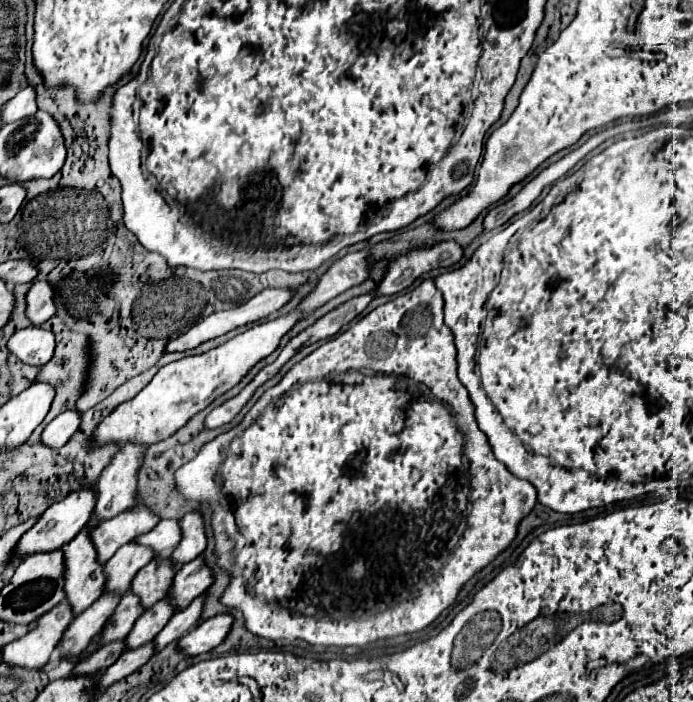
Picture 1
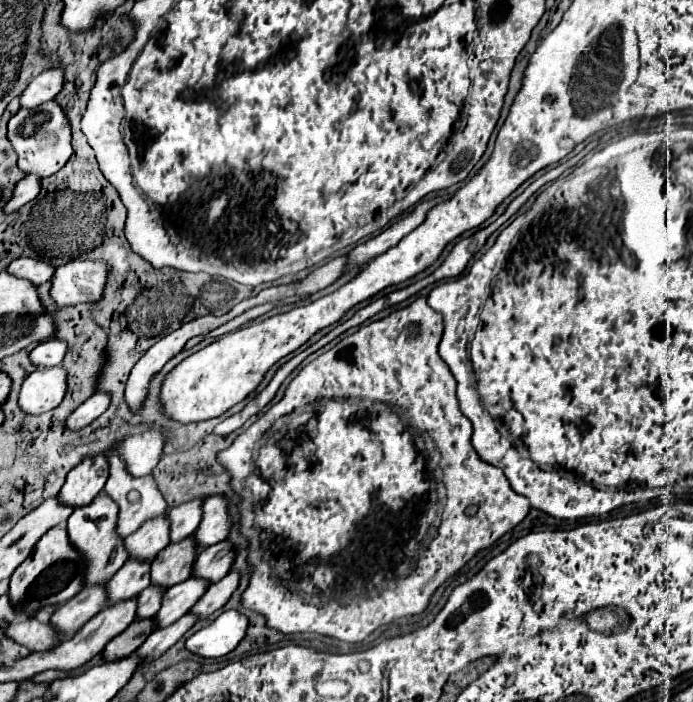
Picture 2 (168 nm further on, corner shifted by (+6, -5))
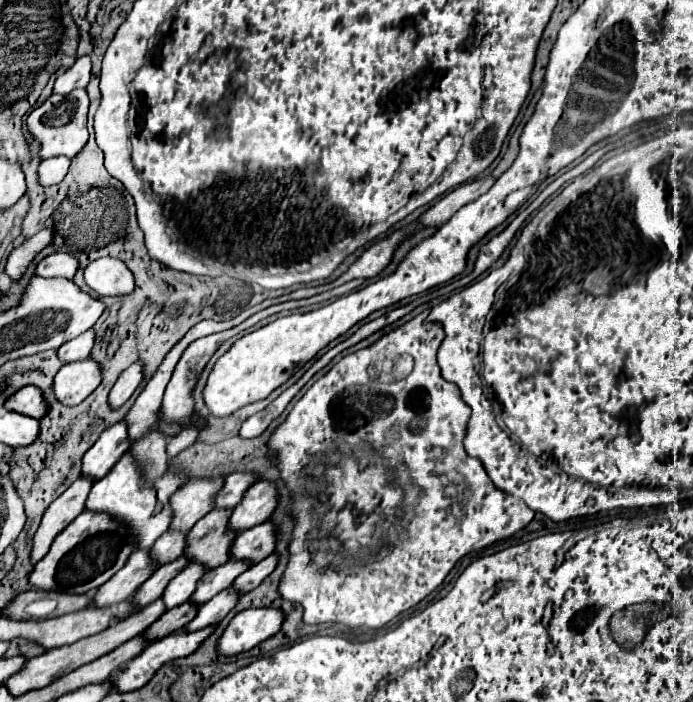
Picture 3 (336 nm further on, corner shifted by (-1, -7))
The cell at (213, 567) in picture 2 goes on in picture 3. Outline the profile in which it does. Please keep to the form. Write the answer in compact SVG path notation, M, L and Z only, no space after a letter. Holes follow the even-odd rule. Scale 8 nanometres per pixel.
M264 522L236 534L230 546L230 558L256 564L274 552L274 544L274 528L270 522Z

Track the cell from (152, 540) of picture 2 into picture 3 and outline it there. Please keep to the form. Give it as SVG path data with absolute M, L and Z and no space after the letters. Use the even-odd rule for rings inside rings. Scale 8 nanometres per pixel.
M222 478L194 480L180 486L180 490L172 494L172 526L168 526L168 530L184 530L184 534L188 534L188 530L212 510L212 496L220 490L222 482Z

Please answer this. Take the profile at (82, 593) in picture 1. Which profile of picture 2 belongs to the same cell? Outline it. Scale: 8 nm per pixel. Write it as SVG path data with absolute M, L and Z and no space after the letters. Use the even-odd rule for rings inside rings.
M97 494L93 502L87 506L77 506L73 514L67 520L69 538L73 540L75 548L81 548L81 554L85 560L89 560L89 572L85 572L85 586L89 584L105 584L111 580L111 576L125 564L129 558L123 538L117 534L117 516L119 506L113 502L109 494Z

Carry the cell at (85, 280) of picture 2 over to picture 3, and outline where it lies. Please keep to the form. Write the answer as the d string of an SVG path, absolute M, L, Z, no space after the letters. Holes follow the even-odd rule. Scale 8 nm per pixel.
M98 258L84 268L84 282L98 296L130 294L134 290L134 278L128 266L116 258Z

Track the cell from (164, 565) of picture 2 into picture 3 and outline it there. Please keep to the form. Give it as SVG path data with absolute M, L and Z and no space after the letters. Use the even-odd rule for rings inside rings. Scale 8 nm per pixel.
M210 510L196 526L186 534L188 546L184 546L184 558L190 562L202 564L206 570L212 570L228 560L228 548L234 540L234 532L226 526L230 510Z

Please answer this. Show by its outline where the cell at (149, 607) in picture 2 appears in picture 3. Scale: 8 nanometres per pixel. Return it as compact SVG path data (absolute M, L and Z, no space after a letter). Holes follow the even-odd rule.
M188 564L176 578L172 578L172 582L168 582L168 586L162 594L166 610L184 604L192 596L192 592L196 590L196 582L200 580L200 576L204 572L206 570L200 564Z

